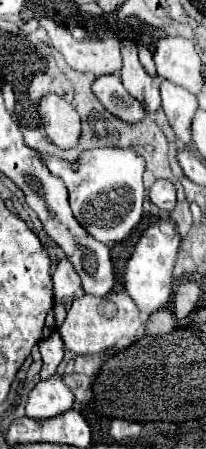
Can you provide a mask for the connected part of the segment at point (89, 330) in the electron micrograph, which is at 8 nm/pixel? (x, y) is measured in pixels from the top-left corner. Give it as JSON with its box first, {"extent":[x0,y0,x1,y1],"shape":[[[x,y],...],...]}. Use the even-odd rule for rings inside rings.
{"extent":[58,293,140,355],"shape":[[[108,293],[106,297],[92,297],[84,295],[80,299],[74,299],[66,321],[58,327],[58,333],[62,337],[64,349],[76,353],[76,355],[96,355],[104,349],[112,347],[122,337],[134,337],[140,327],[140,311],[130,301],[128,293]]]}

